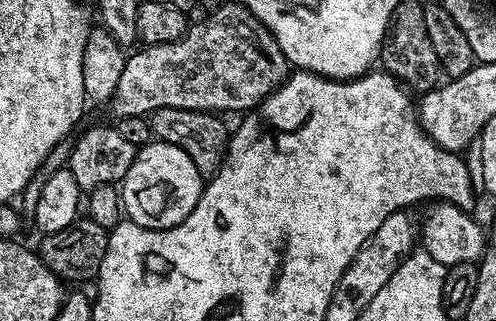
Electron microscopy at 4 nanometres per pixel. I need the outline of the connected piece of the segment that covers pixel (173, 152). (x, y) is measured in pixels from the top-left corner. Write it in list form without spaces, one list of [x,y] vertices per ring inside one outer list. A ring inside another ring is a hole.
[[[151,140],[139,147],[122,183],[122,210],[131,221],[145,230],[171,230],[190,212],[202,196],[206,182],[194,160],[169,142]]]

